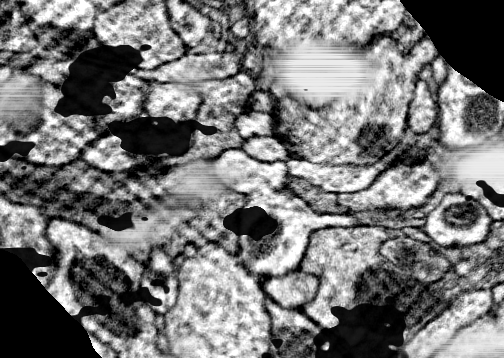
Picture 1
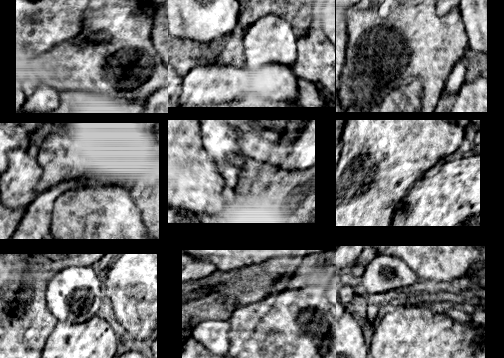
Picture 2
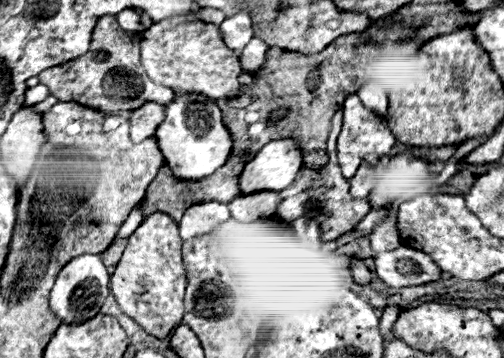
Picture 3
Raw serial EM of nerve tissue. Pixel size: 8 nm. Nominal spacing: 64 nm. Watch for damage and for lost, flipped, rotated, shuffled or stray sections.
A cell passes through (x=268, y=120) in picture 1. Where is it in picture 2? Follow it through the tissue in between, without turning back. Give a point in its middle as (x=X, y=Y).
(x=311, y=97)

